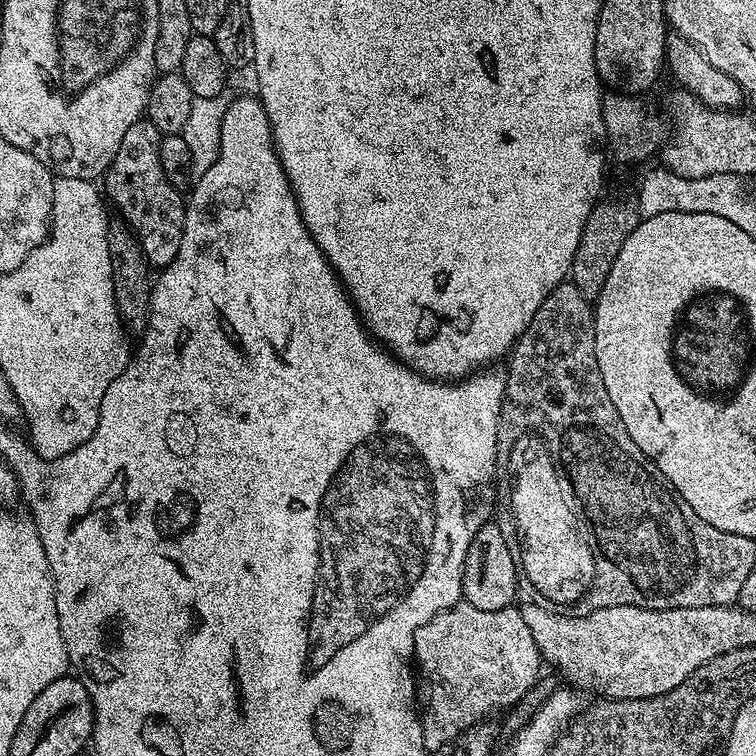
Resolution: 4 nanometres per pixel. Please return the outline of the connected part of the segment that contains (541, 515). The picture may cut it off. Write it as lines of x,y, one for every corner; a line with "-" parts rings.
521,434
506,461
512,475
512,512
516,515
516,532
520,535
518,560
528,580
545,596
545,601
556,606
572,604
584,596
587,588
593,587
596,578
596,563
580,529
576,526
574,514
565,511
568,503
560,489
552,456
544,441
535,434

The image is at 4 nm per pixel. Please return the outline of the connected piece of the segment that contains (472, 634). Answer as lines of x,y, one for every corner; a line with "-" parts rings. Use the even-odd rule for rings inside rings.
466,602
440,612
430,622
418,626
414,633
414,700
418,705
420,729
425,749
435,754
447,744
453,744
464,732
487,721
495,708
507,709
524,699
531,688
537,687
542,657
530,634
530,626
522,618
519,607
502,610
478,610

